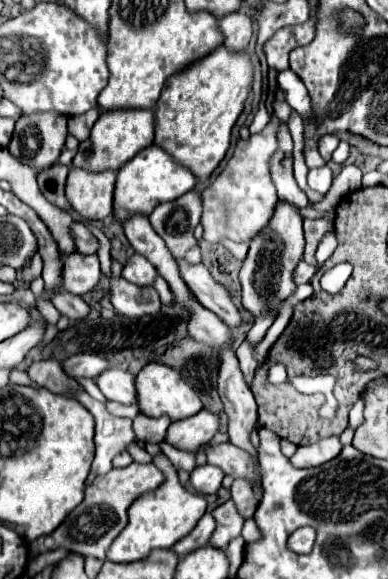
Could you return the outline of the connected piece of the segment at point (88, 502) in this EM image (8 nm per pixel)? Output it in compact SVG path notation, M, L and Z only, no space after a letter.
M132 462L126 468L114 468L112 472L104 474L104 476L96 476L92 486L86 488L86 496L82 500L82 504L78 504L68 518L64 520L64 524L60 524L60 528L56 528L52 534L48 534L48 538L38 538L34 540L28 550L32 556L56 550L60 546L64 546L70 552L78 552L82 556L92 556L100 562L106 560L106 552L110 548L110 544L114 542L114 538L126 528L128 524L128 508L130 504L140 498L142 494L158 488L164 482L164 474L150 462L150 464L138 464Z

